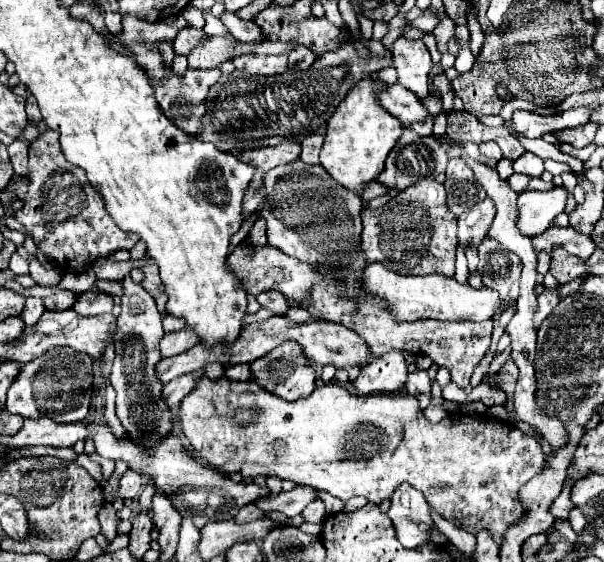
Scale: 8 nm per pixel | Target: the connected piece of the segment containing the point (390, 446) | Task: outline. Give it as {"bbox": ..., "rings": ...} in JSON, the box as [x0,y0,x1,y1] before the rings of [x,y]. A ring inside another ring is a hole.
{"bbox":[181,378,545,546],"rings":[[[203,378],[199,380],[197,388],[183,398],[181,402],[181,430],[185,434],[185,438],[189,440],[193,452],[197,458],[201,458],[201,462],[207,462],[207,464],[213,464],[217,466],[221,472],[229,474],[229,472],[241,472],[243,478],[255,478],[255,476],[279,476],[281,480],[293,480],[301,486],[313,486],[317,490],[325,490],[329,492],[331,496],[339,498],[339,500],[349,500],[353,496],[365,496],[369,502],[373,504],[381,504],[381,500],[385,498],[391,498],[395,488],[401,486],[403,482],[411,484],[413,488],[421,490],[425,500],[431,504],[431,508],[443,516],[445,520],[463,528],[465,532],[469,534],[477,534],[481,530],[489,530],[489,534],[493,536],[493,540],[497,542],[497,546],[503,546],[505,542],[505,532],[509,526],[517,524],[527,508],[521,504],[519,500],[519,490],[523,484],[527,484],[533,476],[537,476],[543,466],[545,466],[545,456],[541,452],[541,444],[529,436],[529,434],[523,434],[517,426],[513,426],[511,422],[499,422],[499,420],[489,420],[489,418],[477,418],[477,416],[471,416],[471,414],[459,414],[459,412],[453,412],[449,416],[445,416],[441,422],[437,424],[431,424],[425,416],[423,416],[423,410],[419,406],[419,400],[415,396],[409,396],[409,394],[371,394],[371,396],[355,396],[351,394],[347,388],[343,388],[341,384],[325,384],[325,386],[319,386],[315,388],[315,392],[309,396],[309,398],[299,398],[297,402],[285,402],[283,398],[277,398],[275,394],[269,394],[267,390],[261,390],[261,386],[257,386],[255,382],[231,382],[227,378],[221,378],[219,382],[211,382],[209,378]],[[239,408],[245,408],[245,410],[255,410],[257,416],[251,418],[249,422],[235,422],[235,410]]]}

